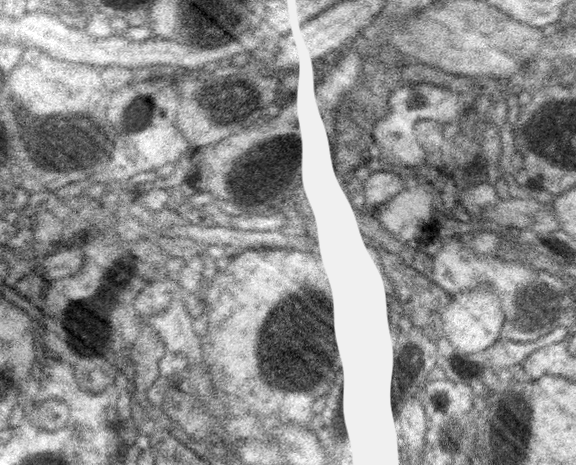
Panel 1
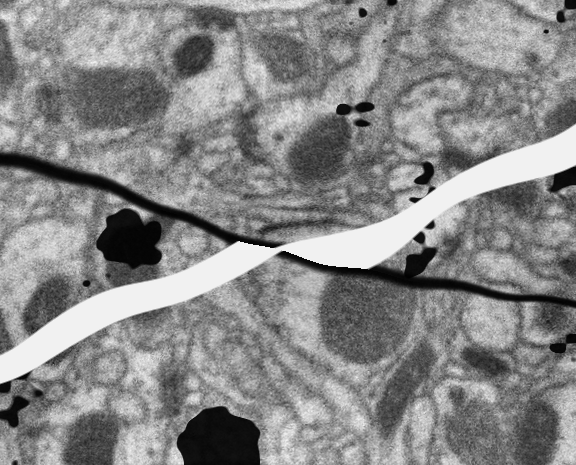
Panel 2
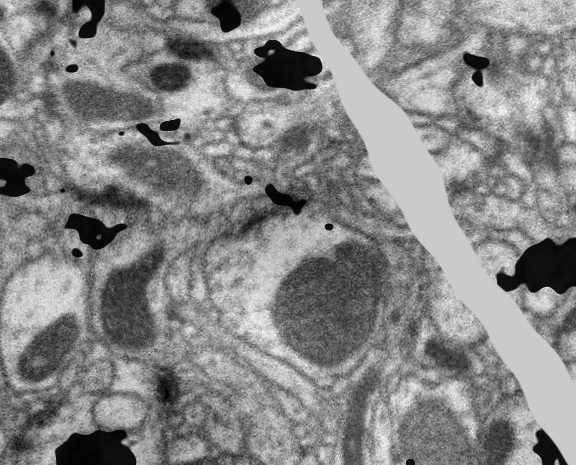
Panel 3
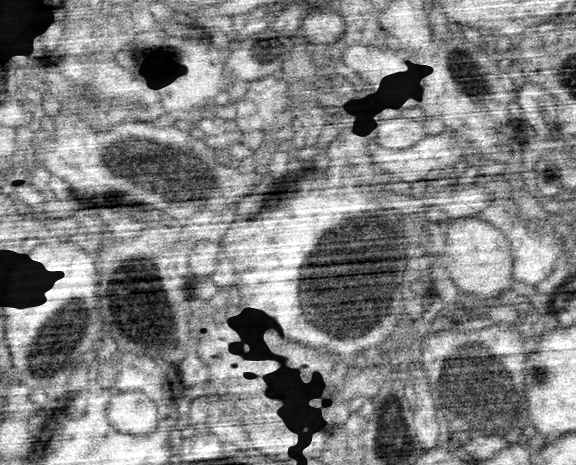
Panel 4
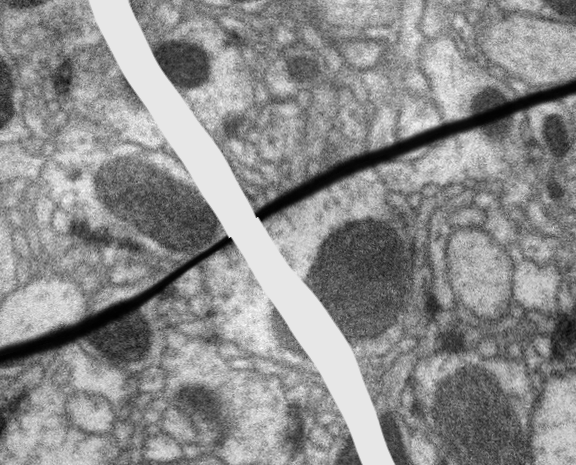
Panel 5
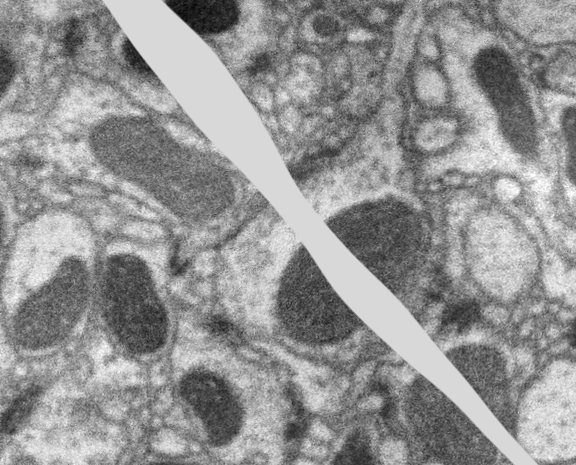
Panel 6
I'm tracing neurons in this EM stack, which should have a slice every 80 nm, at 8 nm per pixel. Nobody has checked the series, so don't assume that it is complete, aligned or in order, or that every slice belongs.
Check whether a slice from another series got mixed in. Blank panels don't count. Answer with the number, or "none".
none

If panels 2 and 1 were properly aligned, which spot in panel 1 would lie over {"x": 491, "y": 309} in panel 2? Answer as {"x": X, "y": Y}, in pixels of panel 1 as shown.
{"x": 475, "y": 308}

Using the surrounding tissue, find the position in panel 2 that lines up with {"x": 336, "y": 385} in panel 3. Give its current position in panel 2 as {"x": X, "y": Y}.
{"x": 371, "y": 380}

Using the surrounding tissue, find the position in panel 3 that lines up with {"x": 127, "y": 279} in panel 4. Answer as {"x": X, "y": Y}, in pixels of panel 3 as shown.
{"x": 117, "y": 296}

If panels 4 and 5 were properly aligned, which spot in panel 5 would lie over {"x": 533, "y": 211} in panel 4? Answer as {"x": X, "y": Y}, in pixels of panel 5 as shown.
{"x": 535, "y": 232}

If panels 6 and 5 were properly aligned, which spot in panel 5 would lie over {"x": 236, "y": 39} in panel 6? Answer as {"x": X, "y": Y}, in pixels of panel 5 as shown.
{"x": 209, "y": 93}

